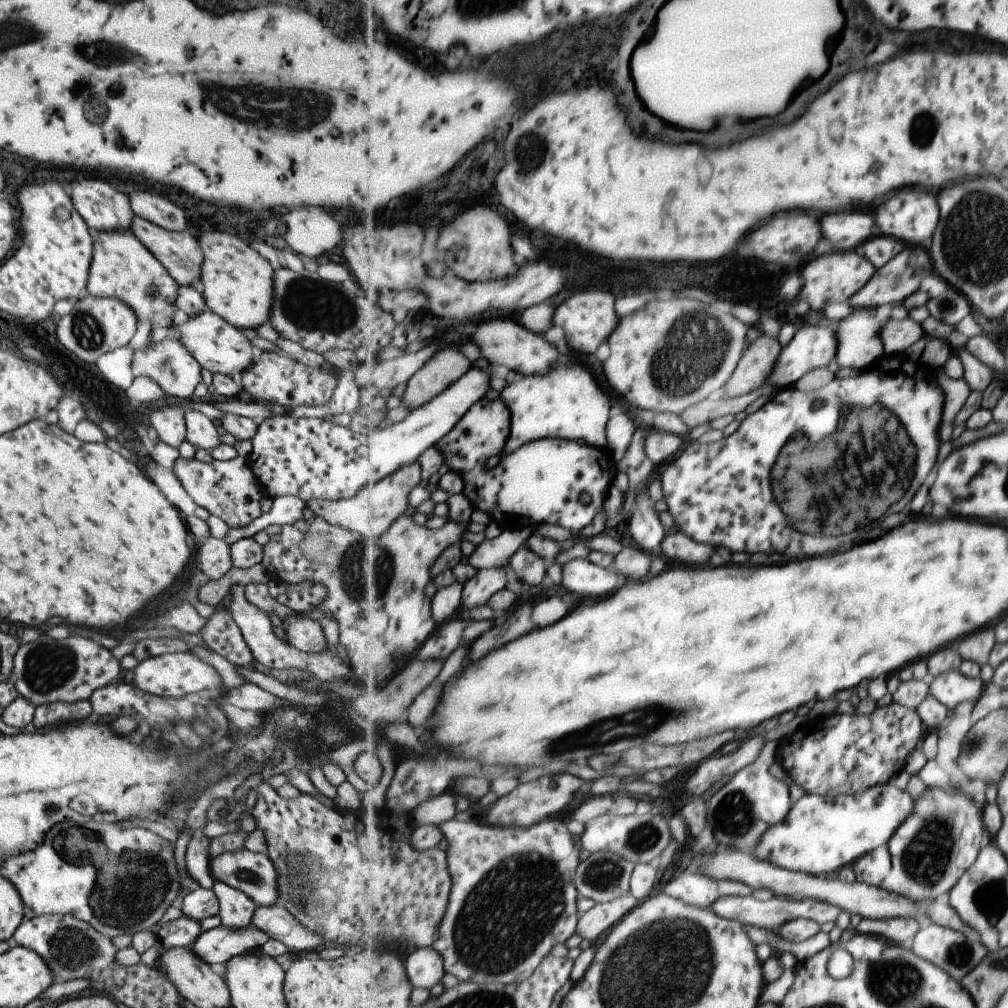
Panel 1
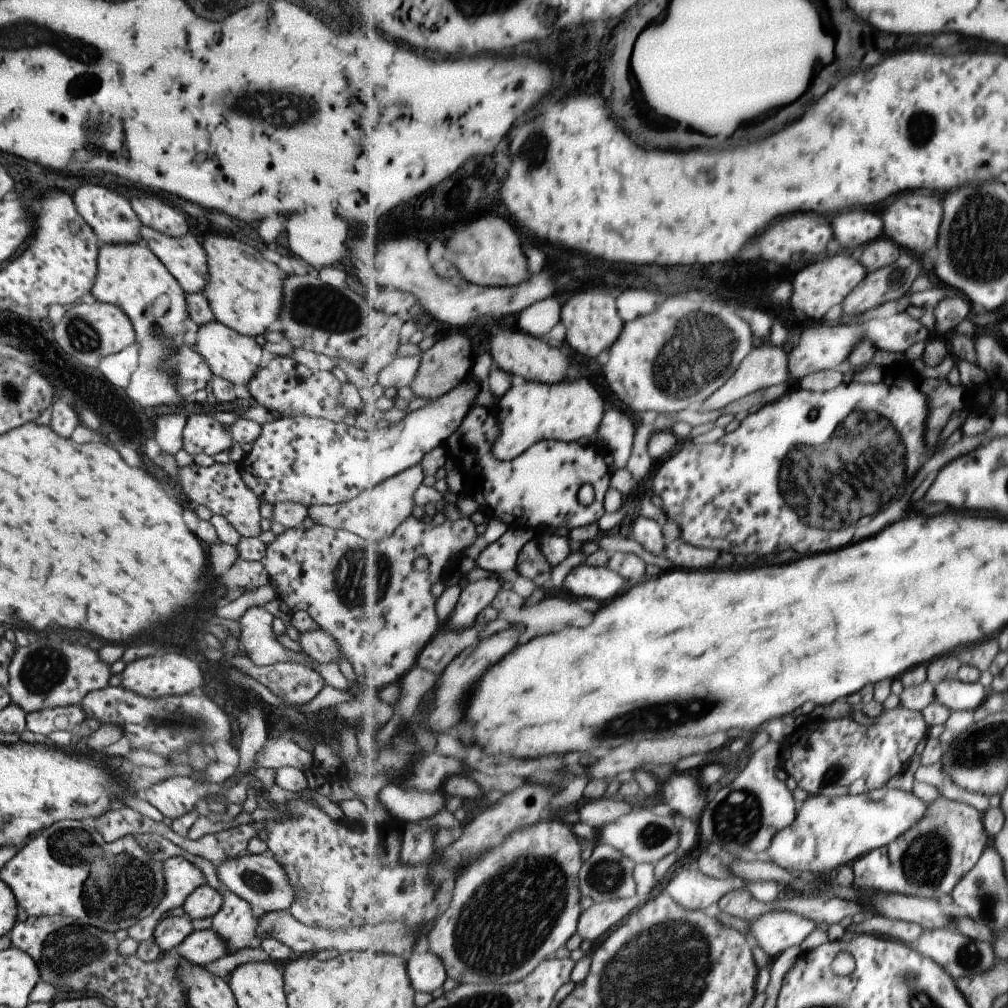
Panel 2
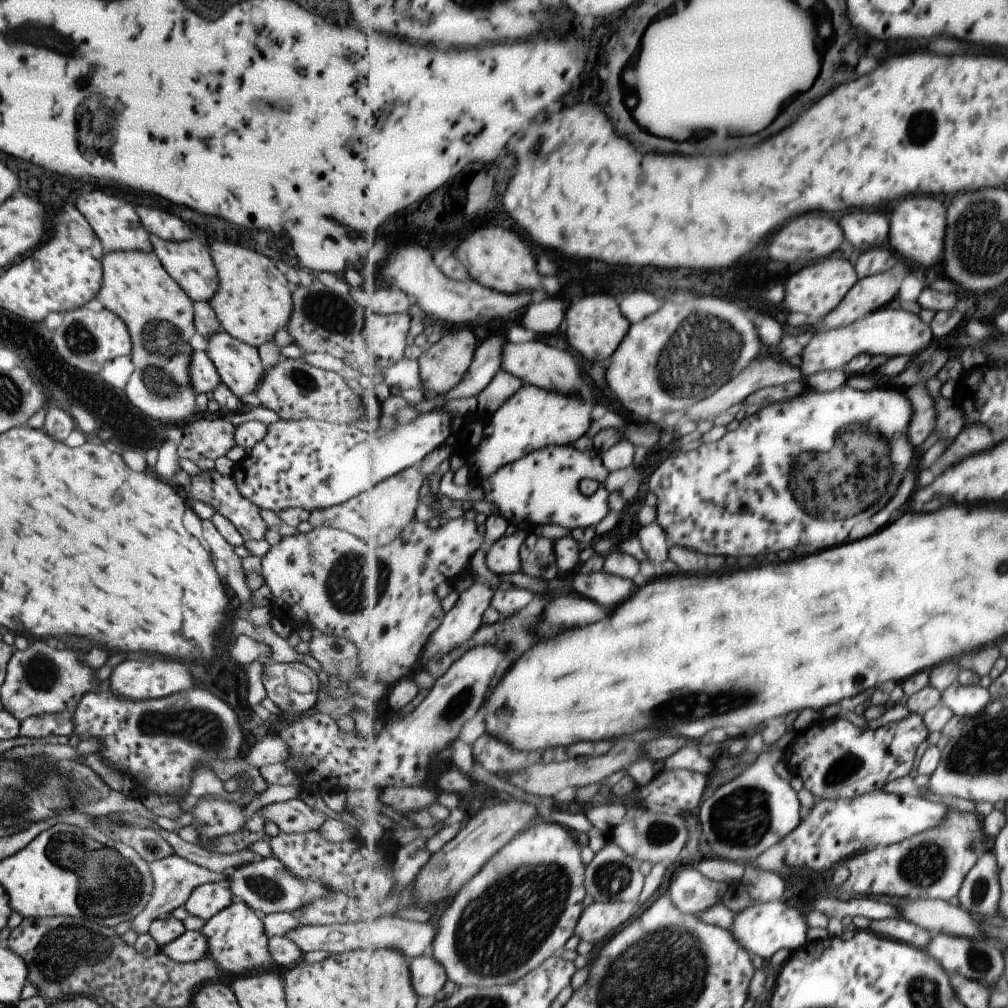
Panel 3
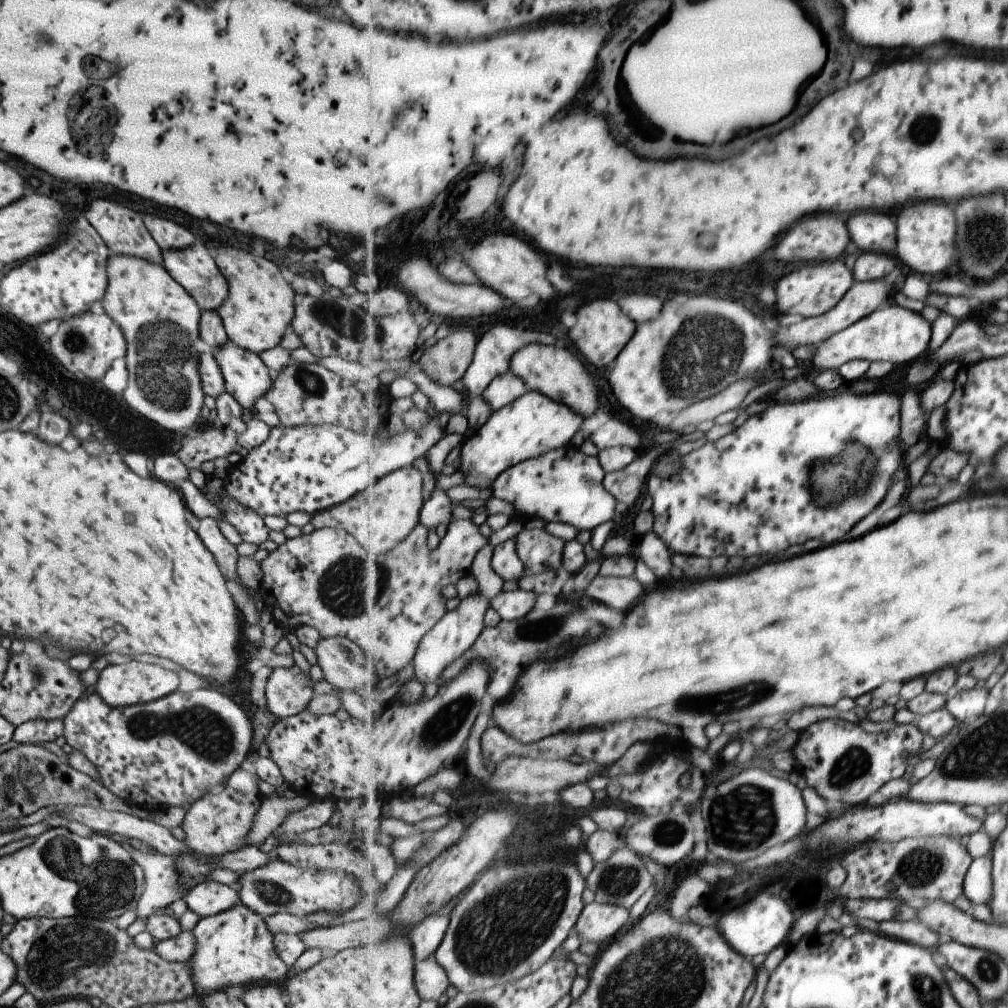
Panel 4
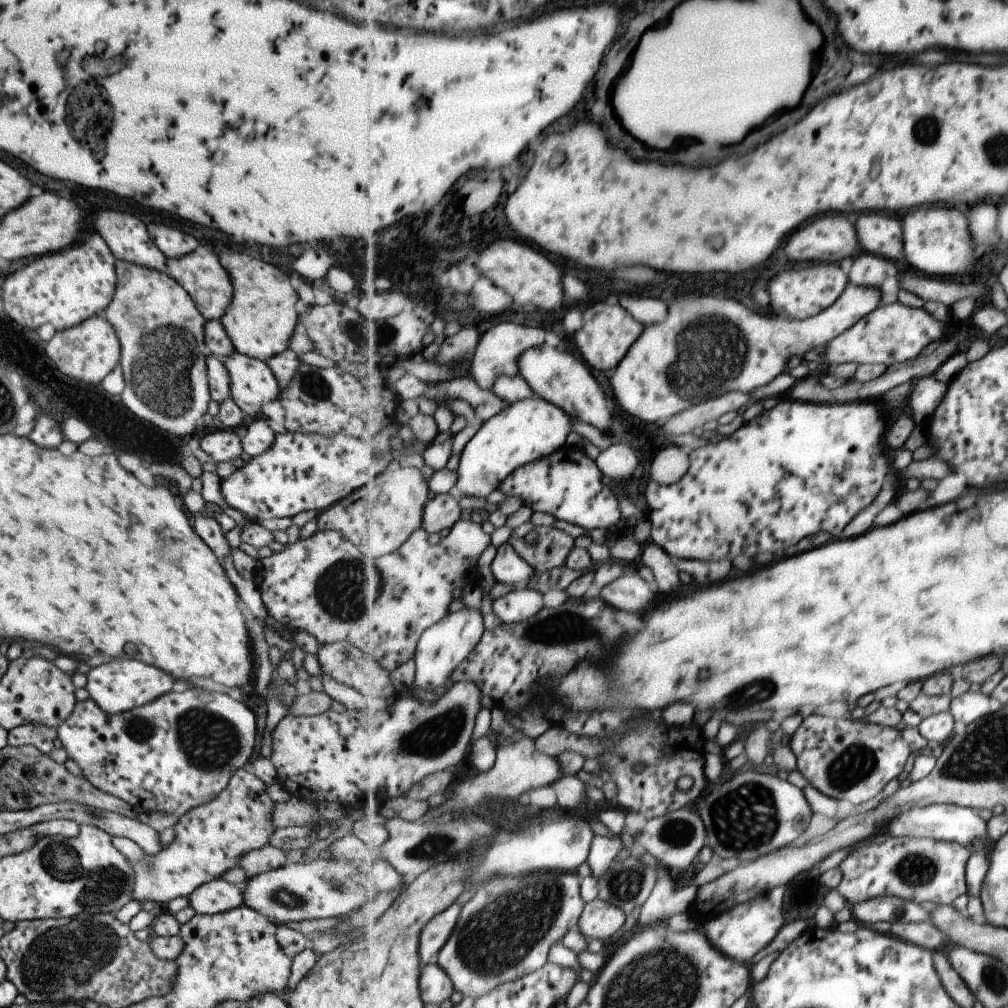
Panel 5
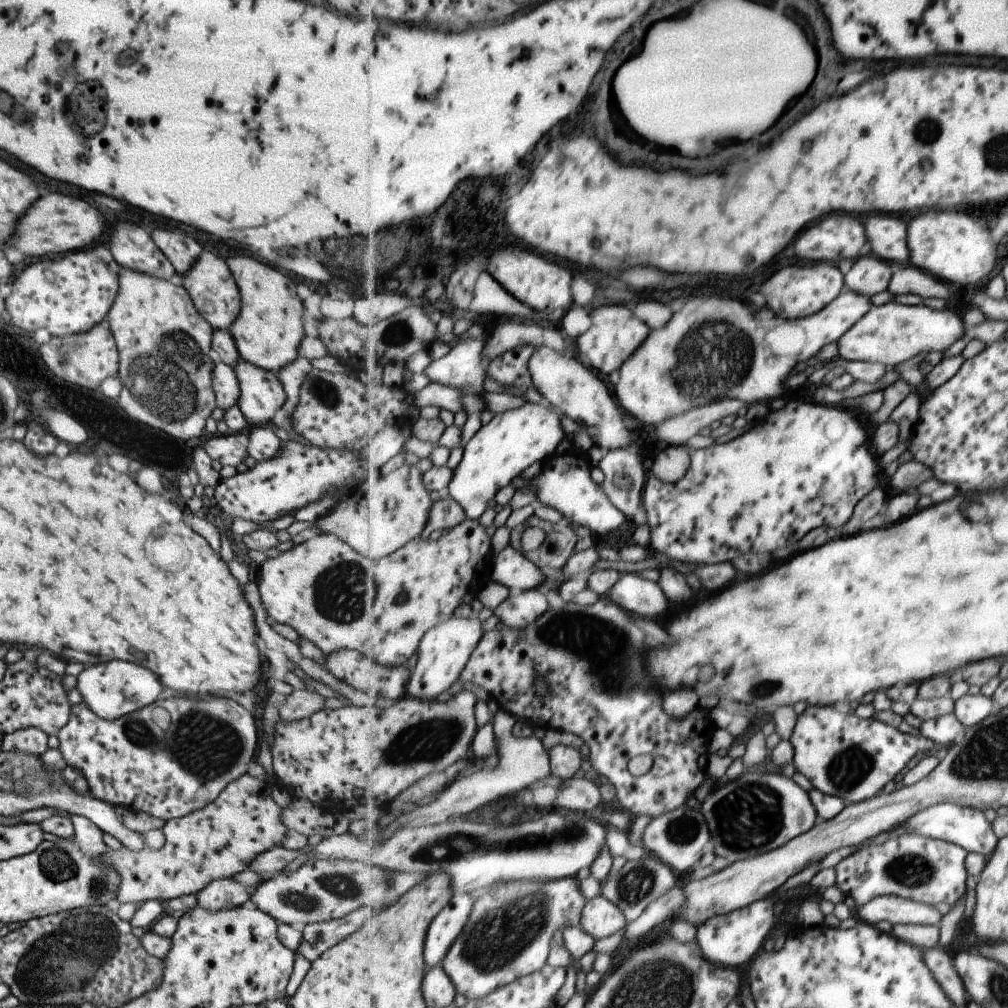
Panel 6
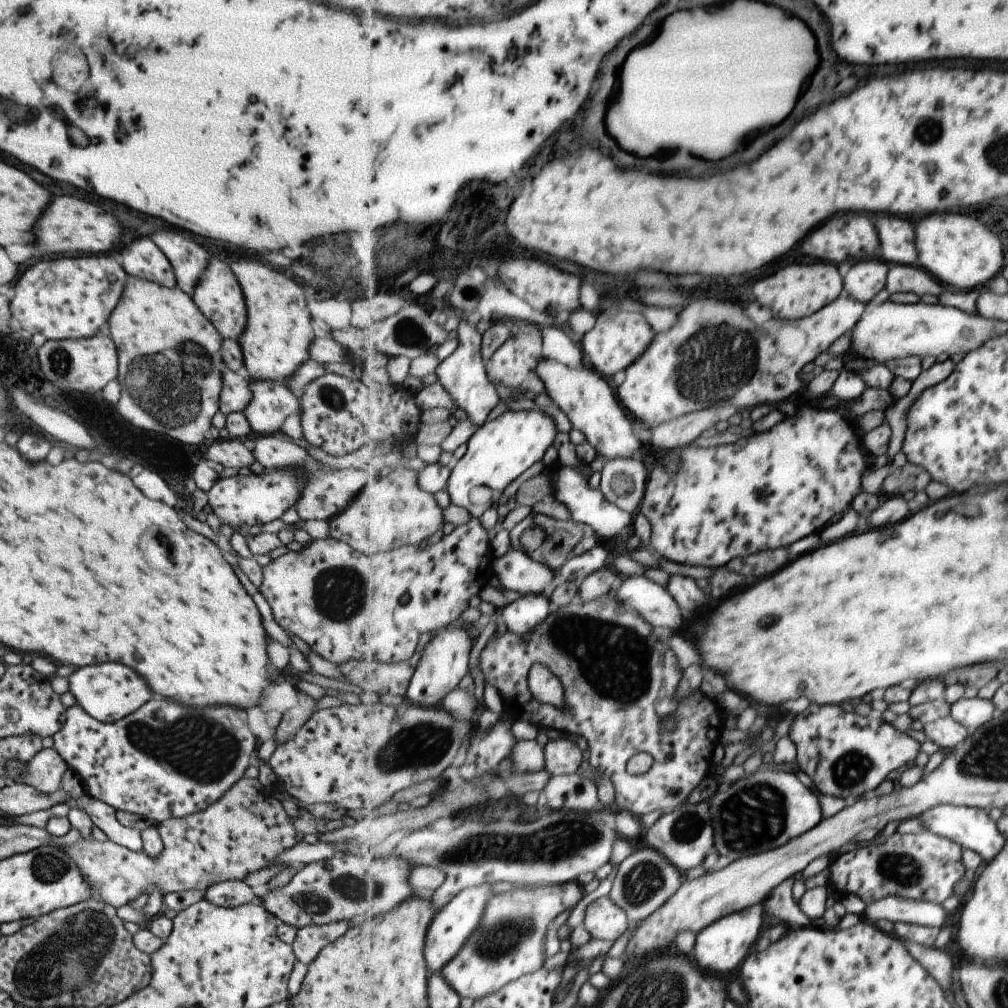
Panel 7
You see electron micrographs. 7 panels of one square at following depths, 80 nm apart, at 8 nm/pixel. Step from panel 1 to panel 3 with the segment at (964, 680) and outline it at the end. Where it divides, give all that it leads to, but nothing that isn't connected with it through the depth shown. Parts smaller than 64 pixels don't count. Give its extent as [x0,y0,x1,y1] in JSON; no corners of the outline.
[942,685,992,717]

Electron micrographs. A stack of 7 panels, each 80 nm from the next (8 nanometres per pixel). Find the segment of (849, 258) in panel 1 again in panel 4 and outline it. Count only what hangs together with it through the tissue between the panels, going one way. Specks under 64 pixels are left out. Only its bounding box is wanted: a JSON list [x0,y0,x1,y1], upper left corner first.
[776,258,857,319]

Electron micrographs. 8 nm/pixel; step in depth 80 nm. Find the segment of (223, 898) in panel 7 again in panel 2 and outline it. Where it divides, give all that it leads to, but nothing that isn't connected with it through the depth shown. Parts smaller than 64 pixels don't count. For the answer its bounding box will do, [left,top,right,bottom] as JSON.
[183,885,222,920]

